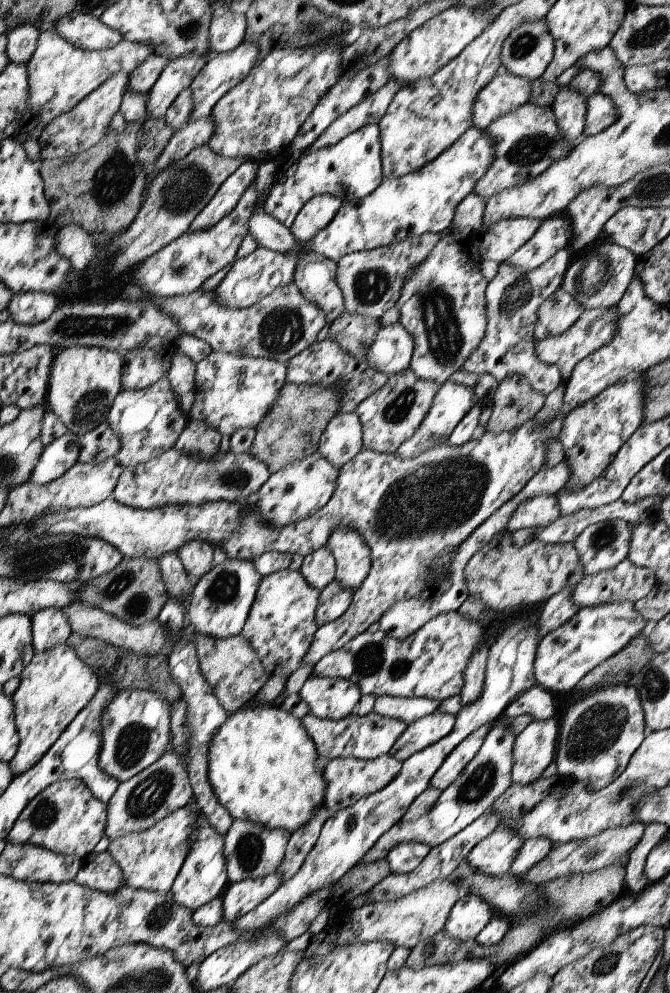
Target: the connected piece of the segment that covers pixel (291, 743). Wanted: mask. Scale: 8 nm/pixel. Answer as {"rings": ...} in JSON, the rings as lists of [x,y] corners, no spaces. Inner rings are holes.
{"rings":[[[268,704],[246,705],[228,715],[228,720],[216,730],[208,748],[208,780],[233,820],[254,821],[264,828],[288,830],[290,834],[306,828],[325,806],[329,782],[325,778],[325,765],[317,745],[305,728],[304,722],[291,712]]]}

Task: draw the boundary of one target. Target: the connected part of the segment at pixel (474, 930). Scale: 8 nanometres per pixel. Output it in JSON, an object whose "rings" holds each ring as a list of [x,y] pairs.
{"rings":[[[465,894],[454,904],[444,924],[444,932],[456,940],[475,940],[496,911],[480,896]]]}

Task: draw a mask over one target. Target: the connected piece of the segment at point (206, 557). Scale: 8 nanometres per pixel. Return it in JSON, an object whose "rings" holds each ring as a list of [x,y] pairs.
{"rings":[[[193,540],[178,550],[182,566],[186,569],[188,576],[196,582],[206,576],[211,568],[211,562],[214,558],[214,548],[208,542]]]}

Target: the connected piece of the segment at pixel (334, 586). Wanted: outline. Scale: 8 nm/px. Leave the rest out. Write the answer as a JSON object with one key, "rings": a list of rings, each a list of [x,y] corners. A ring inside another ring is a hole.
{"rings":[[[336,578],[324,590],[321,590],[316,616],[318,626],[324,626],[324,624],[340,618],[352,604],[354,593],[352,590],[342,588],[340,582],[336,582]]]}

